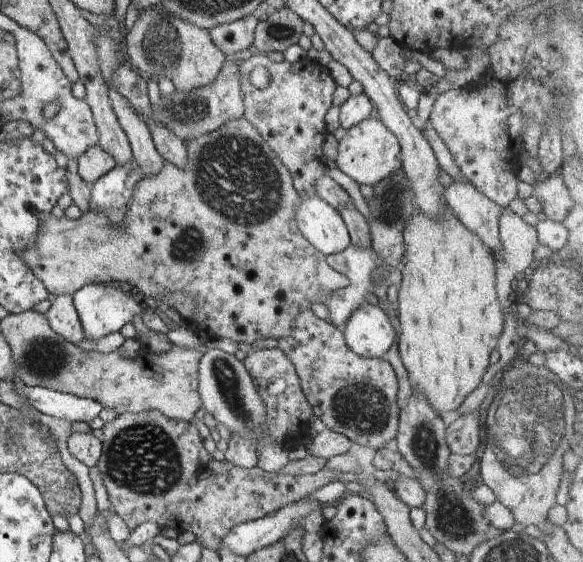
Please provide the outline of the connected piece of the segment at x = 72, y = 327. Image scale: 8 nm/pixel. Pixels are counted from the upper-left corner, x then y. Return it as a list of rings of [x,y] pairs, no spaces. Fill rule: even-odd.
[[[60,295],[52,301],[50,310],[45,314],[52,331],[70,344],[80,344],[84,331],[70,295]]]

